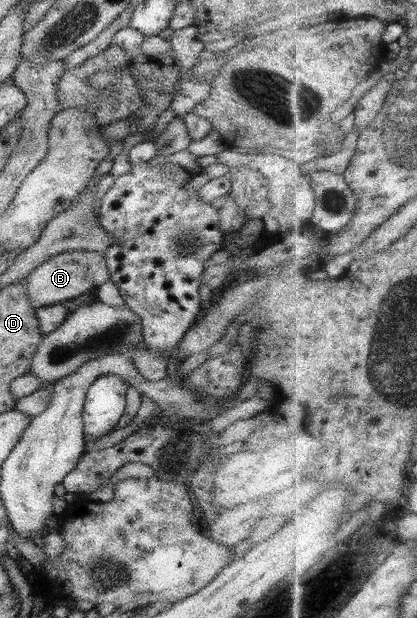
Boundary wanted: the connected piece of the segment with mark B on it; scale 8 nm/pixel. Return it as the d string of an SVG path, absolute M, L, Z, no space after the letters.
M81 250L63 252L47 259L27 275L25 295L35 310L91 293L109 279L103 253Z

